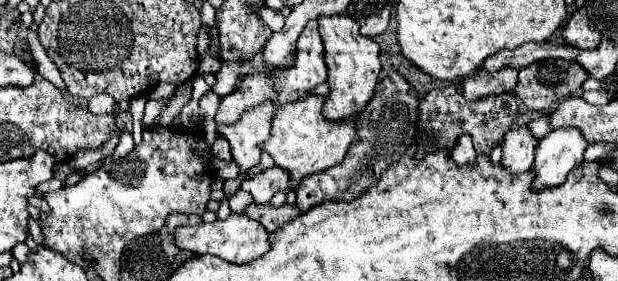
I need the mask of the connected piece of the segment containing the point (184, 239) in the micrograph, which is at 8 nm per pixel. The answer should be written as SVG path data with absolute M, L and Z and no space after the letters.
M230 215L228 219L220 221L212 221L212 223L200 223L194 227L176 227L174 231L174 239L178 249L182 251L190 251L194 255L216 255L228 263L236 263L236 265L244 265L250 263L258 257L262 257L268 251L268 231L262 229L262 225L258 225L258 221L246 217L246 215Z

